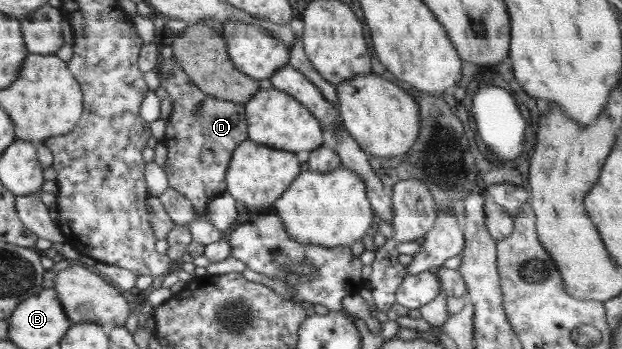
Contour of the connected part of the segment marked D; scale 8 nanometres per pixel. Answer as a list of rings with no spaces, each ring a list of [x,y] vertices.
[[[161,58],[159,67],[156,69],[159,76],[160,86],[167,89],[173,99],[173,110],[167,119],[165,135],[162,139],[163,145],[167,147],[167,160],[163,164],[163,170],[167,173],[167,180],[171,188],[177,189],[179,193],[187,197],[195,207],[197,216],[206,216],[208,206],[215,196],[225,193],[226,173],[229,172],[230,161],[233,160],[234,151],[249,138],[249,123],[246,121],[246,106],[242,103],[215,98],[203,91],[181,66],[170,58]]]

